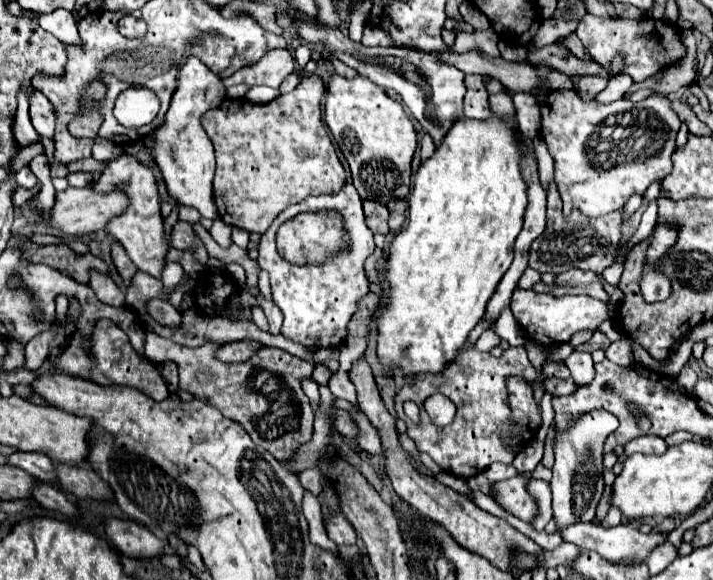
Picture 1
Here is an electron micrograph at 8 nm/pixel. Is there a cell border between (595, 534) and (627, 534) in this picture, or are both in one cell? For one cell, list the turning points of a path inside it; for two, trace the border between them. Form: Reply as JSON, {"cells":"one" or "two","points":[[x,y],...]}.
{"cells":"one","points":[[611,536]]}

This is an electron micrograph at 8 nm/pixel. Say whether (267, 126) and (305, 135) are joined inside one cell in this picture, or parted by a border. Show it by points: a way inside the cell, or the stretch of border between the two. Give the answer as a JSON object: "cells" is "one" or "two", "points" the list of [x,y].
{"cells":"one","points":[[296,133]]}

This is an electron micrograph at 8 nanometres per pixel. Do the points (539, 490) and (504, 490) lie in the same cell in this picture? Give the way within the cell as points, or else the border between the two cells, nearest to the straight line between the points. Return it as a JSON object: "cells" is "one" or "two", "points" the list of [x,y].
{"cells":"two","points":[[528,480],[528,492],[530,493],[530,496],[533,497],[534,504],[537,504],[538,507],[538,515],[530,523]]}

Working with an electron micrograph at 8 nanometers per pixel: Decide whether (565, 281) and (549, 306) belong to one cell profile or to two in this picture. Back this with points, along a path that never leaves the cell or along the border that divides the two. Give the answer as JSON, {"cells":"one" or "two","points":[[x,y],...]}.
{"cells":"two","points":[[547,291],[551,295],[557,297],[562,297],[563,295],[586,295],[589,297],[594,297],[595,299],[601,301],[606,301],[609,304]]}

